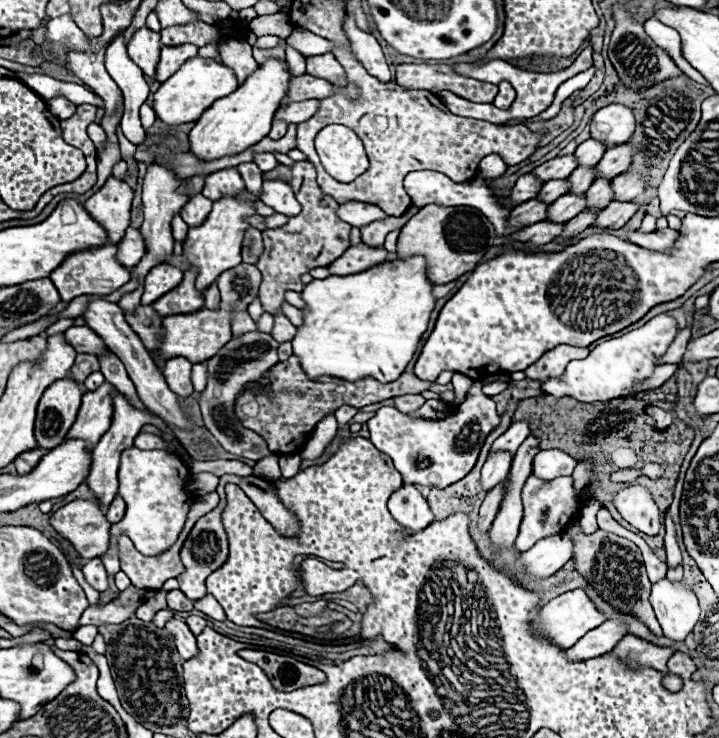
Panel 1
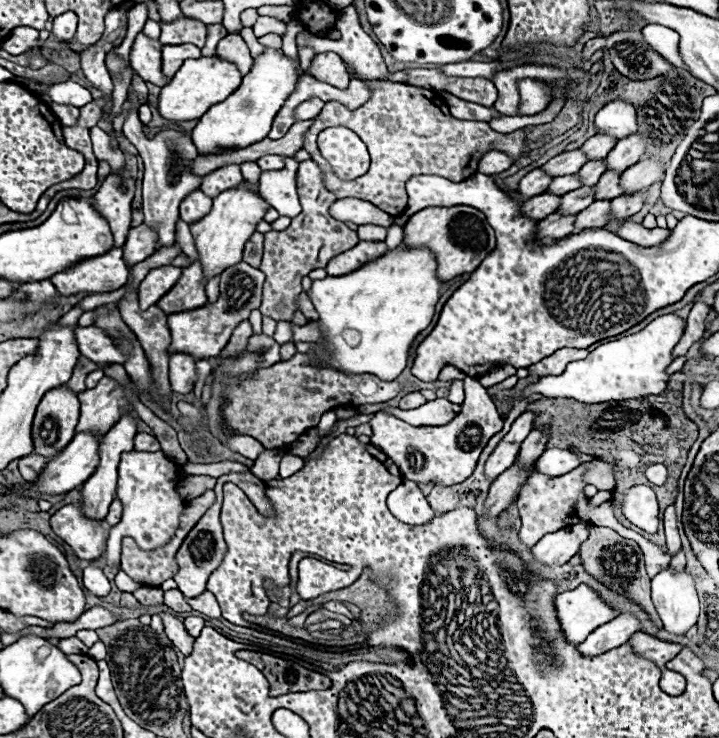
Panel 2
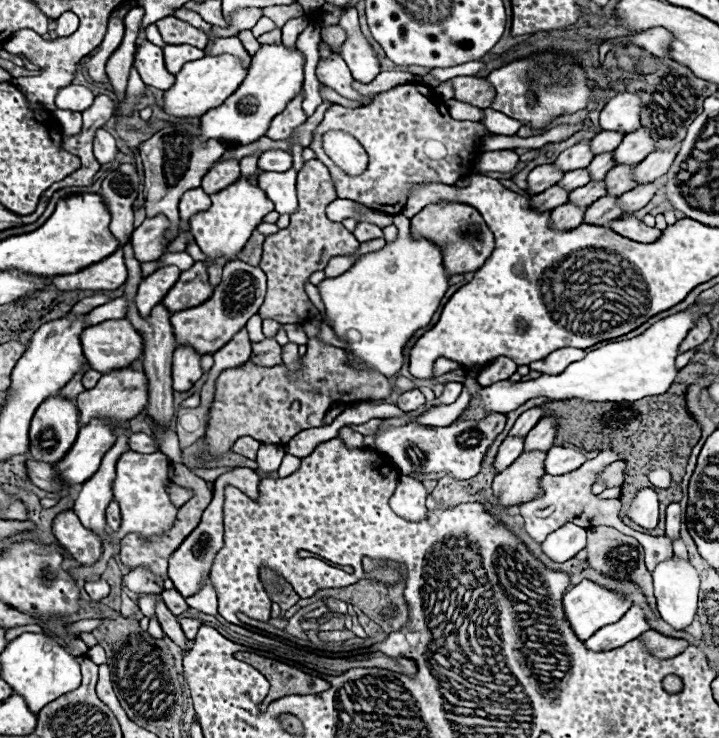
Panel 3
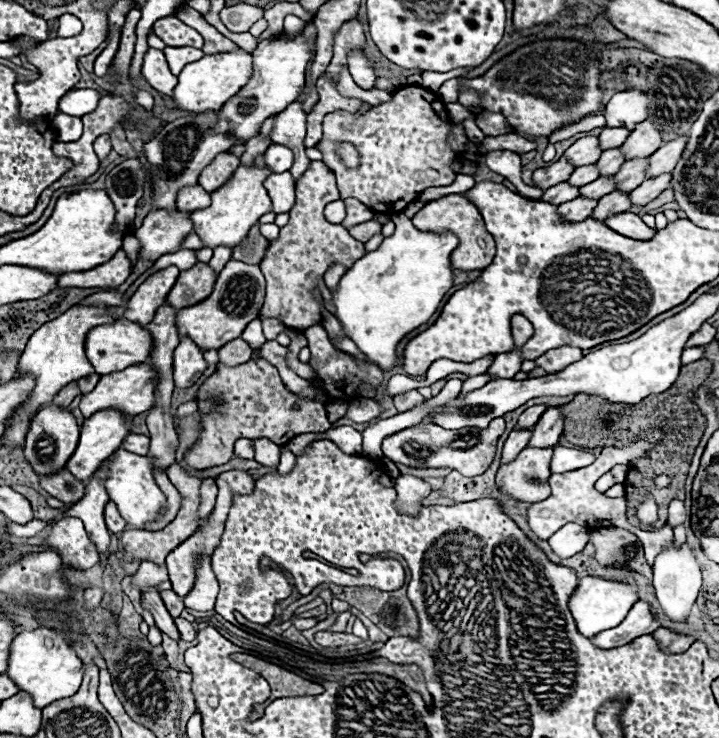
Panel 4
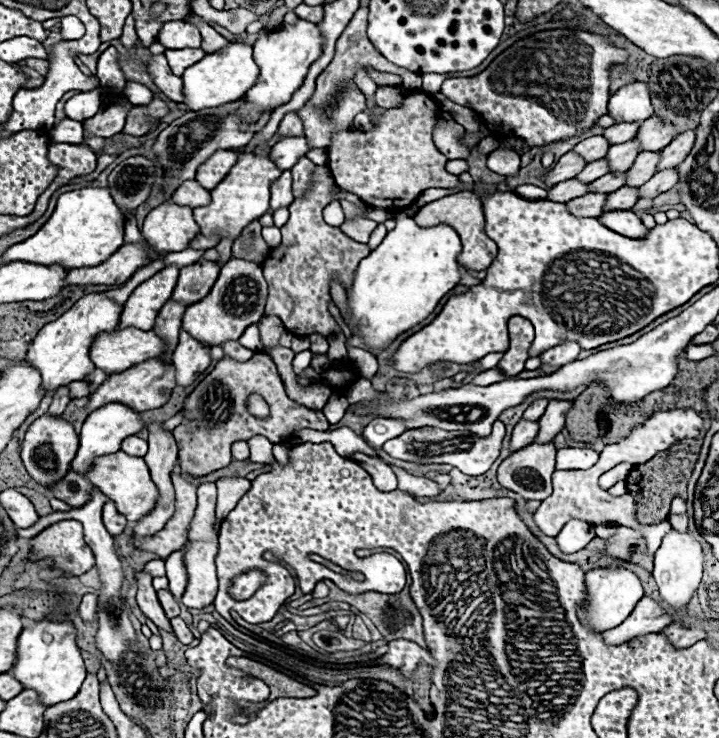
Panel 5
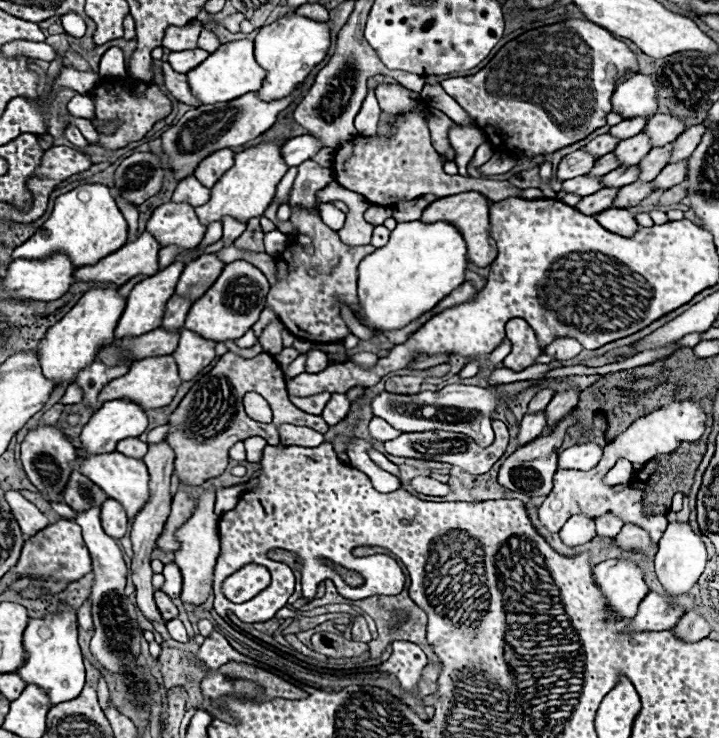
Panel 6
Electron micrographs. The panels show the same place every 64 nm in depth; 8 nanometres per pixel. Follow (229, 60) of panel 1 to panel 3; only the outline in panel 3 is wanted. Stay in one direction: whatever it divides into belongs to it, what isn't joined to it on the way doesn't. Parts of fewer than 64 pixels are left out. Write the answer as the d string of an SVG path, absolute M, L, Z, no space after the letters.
M236 36L216 38L216 40L210 44L210 54L234 54L236 58L240 58L242 66L248 68L248 64L250 64L250 54L246 52L246 48L242 46L242 42L240 42Z

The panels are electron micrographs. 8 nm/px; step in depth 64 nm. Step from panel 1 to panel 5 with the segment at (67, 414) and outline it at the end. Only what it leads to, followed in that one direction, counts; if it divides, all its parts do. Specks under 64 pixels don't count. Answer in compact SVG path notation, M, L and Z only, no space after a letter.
M44 414L44 416L36 418L26 432L26 438L22 444L22 460L24 460L26 470L38 484L50 486L50 484L62 480L62 476L70 470L70 462L72 462L76 450L78 450L78 434L76 434L74 426L60 416Z

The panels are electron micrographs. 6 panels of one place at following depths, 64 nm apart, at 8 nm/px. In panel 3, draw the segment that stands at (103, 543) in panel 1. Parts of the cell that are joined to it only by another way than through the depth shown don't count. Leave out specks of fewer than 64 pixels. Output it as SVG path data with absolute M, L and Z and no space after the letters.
M62 510L54 518L52 528L54 528L54 536L58 538L58 542L80 564L90 566L100 558L102 538L96 532L84 528L78 516L74 514L74 510Z

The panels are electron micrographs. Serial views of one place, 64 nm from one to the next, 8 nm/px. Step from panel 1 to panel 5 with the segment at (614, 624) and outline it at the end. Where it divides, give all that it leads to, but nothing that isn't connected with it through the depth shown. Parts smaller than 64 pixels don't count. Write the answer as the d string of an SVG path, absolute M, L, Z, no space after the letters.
M644 596L638 606L632 610L630 618L626 618L626 622L622 622L620 626L602 632L604 642L608 646L612 644L622 644L628 642L630 638L642 636L642 634L650 634L650 632L660 632L662 628L672 624L672 614L666 614L652 598Z

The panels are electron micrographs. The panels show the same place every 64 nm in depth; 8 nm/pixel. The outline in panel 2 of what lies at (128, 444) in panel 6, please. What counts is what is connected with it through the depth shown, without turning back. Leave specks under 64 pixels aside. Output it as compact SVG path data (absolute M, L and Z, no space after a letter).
M138 432L136 438L134 438L134 450L140 450L140 452L156 452L160 448L160 442L146 434L146 432Z

